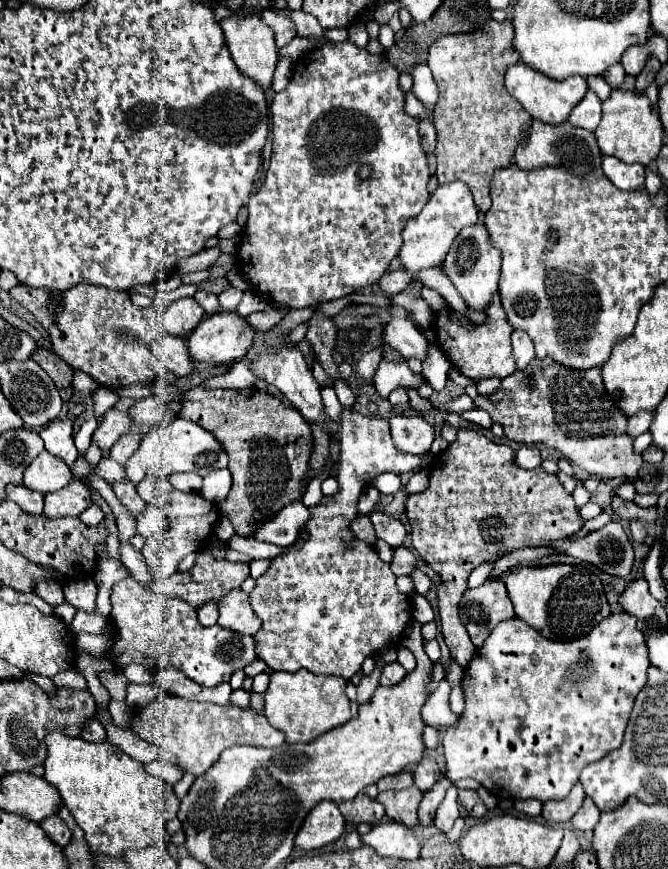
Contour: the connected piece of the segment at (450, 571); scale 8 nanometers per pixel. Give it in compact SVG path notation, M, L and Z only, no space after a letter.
M461 428L457 440L429 466L429 486L419 494L411 494L407 498L407 516L411 524L411 538L413 548L421 554L421 558L441 576L443 584L437 588L439 592L439 614L441 614L441 632L451 656L457 660L459 666L467 666L473 658L475 646L469 640L469 634L459 620L459 600L467 590L467 578L473 568L483 562L493 562L503 554L525 548L525 546L545 546L551 540L567 538L575 534L583 520L575 508L573 496L567 494L557 480L557 476L547 474L543 468L523 470L513 464L513 450L505 444L495 444L483 434Z

